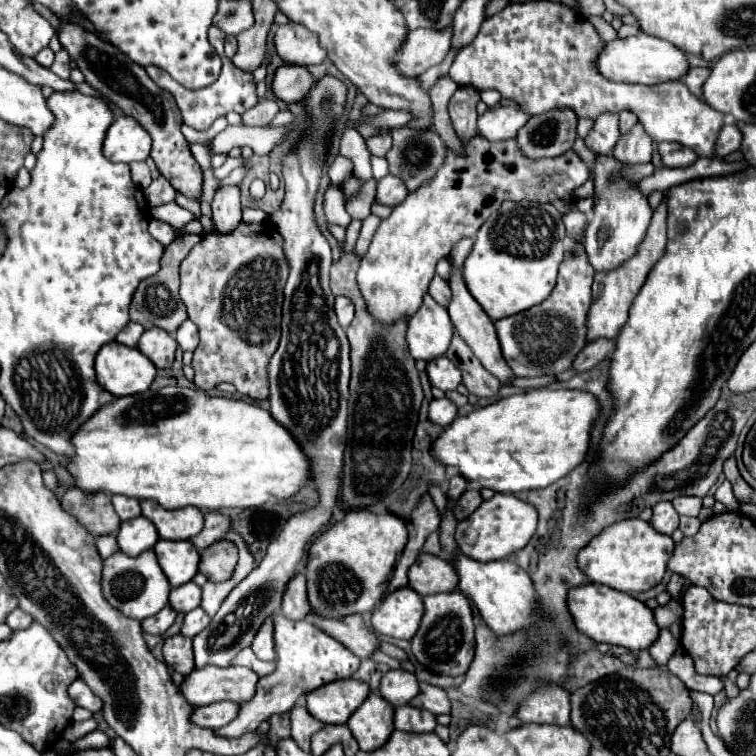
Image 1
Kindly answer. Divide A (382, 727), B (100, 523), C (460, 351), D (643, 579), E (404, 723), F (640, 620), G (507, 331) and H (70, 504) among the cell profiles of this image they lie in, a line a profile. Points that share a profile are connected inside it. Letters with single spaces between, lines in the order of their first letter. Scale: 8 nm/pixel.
A
B H
C
D
E
F
G

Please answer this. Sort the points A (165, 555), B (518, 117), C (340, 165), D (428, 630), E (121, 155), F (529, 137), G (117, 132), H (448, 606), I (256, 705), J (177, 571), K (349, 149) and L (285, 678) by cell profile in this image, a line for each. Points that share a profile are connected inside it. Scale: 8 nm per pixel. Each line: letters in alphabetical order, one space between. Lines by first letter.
A J
B
C
D H
E G
F
I L
K

